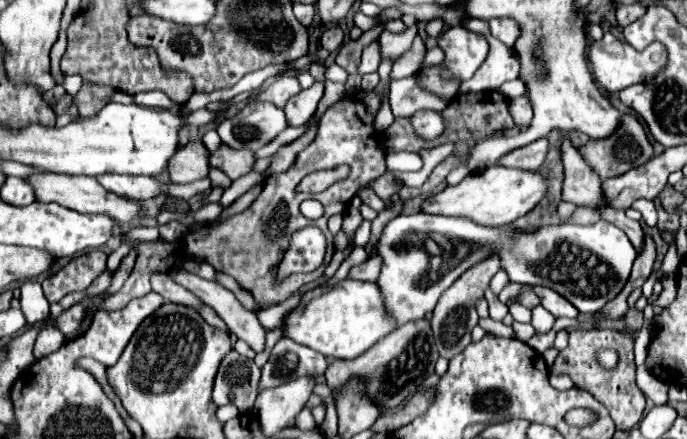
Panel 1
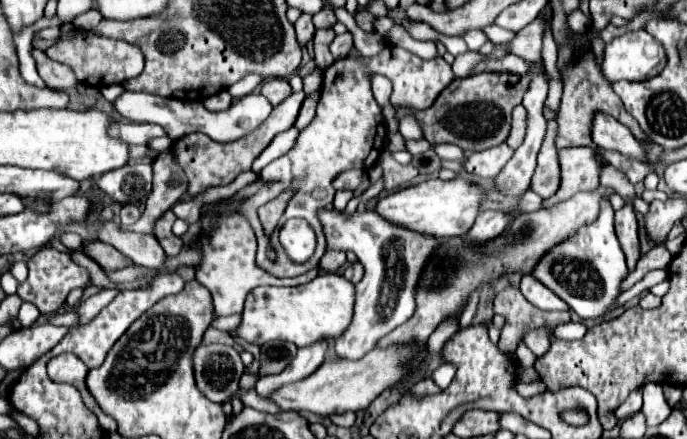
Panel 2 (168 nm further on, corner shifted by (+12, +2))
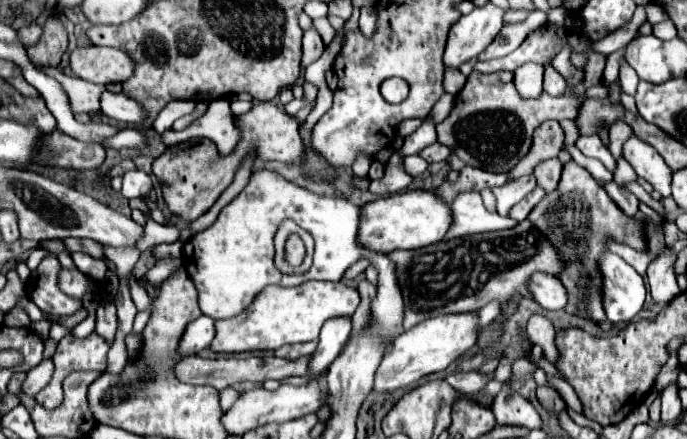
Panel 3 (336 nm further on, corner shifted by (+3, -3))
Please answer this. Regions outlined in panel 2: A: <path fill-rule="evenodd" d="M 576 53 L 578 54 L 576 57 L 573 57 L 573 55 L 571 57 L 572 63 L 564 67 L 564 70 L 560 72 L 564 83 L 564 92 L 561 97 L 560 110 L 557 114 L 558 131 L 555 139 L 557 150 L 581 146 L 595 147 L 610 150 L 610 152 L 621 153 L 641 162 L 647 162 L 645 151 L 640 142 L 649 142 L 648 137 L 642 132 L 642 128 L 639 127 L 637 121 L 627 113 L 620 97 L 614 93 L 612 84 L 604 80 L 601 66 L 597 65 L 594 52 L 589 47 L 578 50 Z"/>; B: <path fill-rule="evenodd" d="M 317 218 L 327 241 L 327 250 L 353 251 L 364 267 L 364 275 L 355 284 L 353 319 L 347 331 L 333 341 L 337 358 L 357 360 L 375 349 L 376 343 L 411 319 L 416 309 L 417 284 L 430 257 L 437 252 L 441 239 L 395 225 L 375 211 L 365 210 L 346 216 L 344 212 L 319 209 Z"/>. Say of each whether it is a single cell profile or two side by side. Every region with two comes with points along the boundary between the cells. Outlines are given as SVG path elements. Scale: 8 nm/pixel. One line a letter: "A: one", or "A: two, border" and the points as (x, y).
A: two, border (639, 142), (622, 122), (610, 114), (598, 112), (590, 125), (590, 138), (594, 146)
B: one

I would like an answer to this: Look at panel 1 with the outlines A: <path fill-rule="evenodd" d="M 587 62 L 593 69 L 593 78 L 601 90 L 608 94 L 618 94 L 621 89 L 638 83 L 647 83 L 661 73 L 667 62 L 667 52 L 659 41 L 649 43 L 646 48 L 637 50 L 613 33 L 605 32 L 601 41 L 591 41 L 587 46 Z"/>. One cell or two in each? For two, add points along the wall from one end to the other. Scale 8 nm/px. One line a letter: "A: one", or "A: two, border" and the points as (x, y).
A: one

